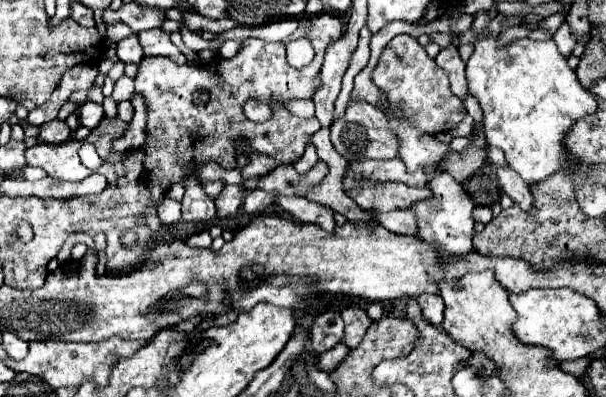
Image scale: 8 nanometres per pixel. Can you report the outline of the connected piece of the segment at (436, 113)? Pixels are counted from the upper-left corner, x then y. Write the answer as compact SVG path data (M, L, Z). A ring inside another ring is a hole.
M397 35L387 43L373 71L373 83L389 97L389 101L401 103L405 107L405 113L413 117L419 129L427 133L435 135L451 131L467 115L463 101L451 93L445 71L437 67L437 63L411 35Z

